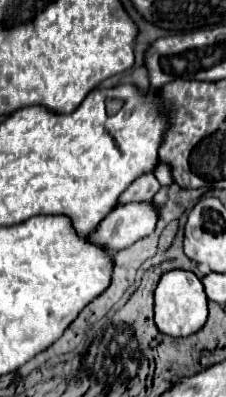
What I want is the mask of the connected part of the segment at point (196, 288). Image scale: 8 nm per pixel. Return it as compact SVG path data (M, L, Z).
M168 271L162 275L154 293L156 327L170 337L188 337L198 333L208 319L208 299L202 281L192 271Z

